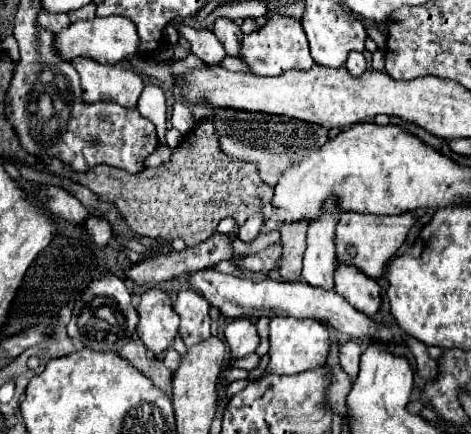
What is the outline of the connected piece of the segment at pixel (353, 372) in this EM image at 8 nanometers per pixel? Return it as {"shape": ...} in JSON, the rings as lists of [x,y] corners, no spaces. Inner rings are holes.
{"shape":[[[348,341],[340,347],[340,365],[342,369],[348,373],[350,379],[356,379],[358,377],[358,365],[360,365],[360,345],[354,343],[354,341]]]}

